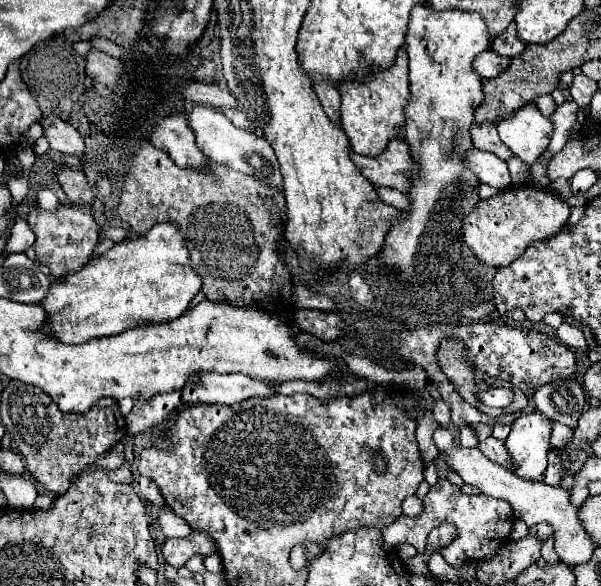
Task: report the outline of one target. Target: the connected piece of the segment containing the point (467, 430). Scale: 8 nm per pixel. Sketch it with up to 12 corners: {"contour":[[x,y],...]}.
{"contour":[[471,426],[459,428],[459,442],[465,448],[477,448],[479,440]]}

